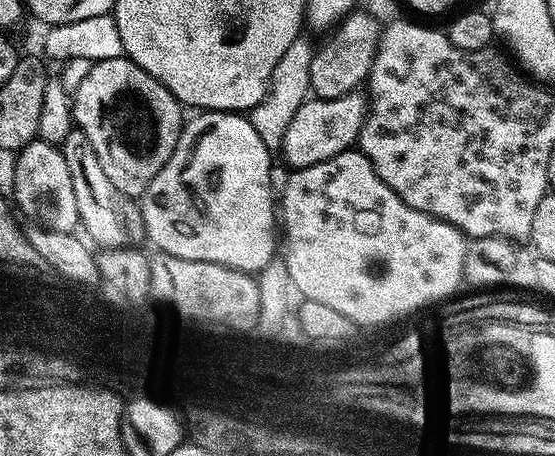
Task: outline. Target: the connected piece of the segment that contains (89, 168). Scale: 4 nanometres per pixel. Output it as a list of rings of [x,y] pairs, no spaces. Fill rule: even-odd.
[[[74,129],[71,133],[67,133],[67,141],[63,141],[59,146],[67,161],[67,169],[71,169],[71,181],[75,185],[75,201],[79,204],[80,226],[83,231],[85,227],[86,231],[84,234],[94,244],[137,247],[140,239],[146,238],[138,200],[115,189],[115,184],[107,178],[103,165],[99,165],[99,157],[91,141],[87,141],[87,133]]]

